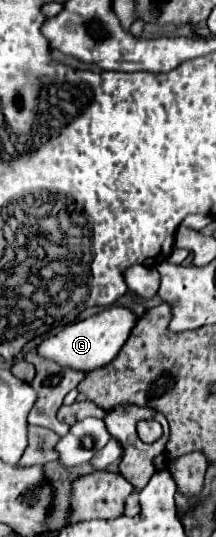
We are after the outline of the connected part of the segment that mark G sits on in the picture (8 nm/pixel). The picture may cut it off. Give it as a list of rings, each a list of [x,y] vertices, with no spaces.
[[[108,307],[108,309],[88,317],[88,319],[82,319],[78,323],[68,325],[58,335],[44,339],[38,347],[38,353],[42,357],[56,361],[58,365],[68,365],[68,367],[74,367],[74,369],[92,371],[92,369],[98,369],[102,365],[108,365],[118,355],[118,351],[122,349],[122,345],[130,337],[136,321],[138,321],[138,315],[132,309]]]

